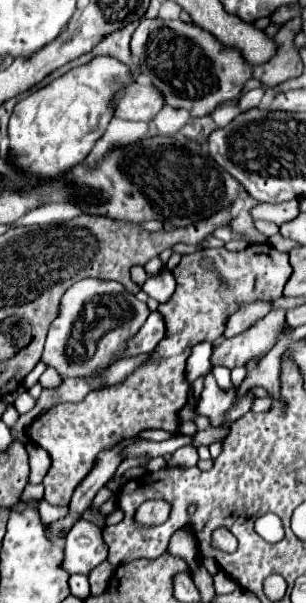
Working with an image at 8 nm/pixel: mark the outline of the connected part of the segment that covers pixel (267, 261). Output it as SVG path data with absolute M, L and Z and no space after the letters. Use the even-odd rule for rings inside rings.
M268 243L248 245L236 253L220 247L184 255L178 267L172 269L172 275L176 279L176 291L170 303L158 305L166 323L166 335L150 353L150 359L136 367L124 381L86 395L80 405L60 403L28 427L28 437L46 449L52 459L52 467L44 477L44 499L48 503L68 505L78 483L90 473L96 455L118 445L122 439L134 437L146 429L178 433L178 413L186 405L190 389L186 379L186 359L190 349L200 341L220 339L226 315L230 317L242 303L256 299L274 301L282 297L282 289L290 277L290 263L286 253L280 253ZM202 257L210 257L212 267L202 267ZM252 275L256 275L254 289Z

